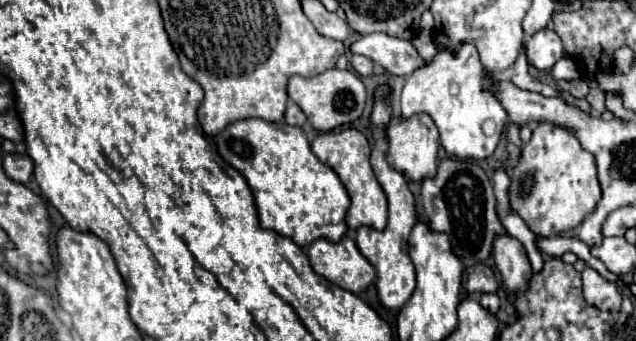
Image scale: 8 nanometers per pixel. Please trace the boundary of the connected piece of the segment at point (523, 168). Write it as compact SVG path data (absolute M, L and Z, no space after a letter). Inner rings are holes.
M538 123L532 139L522 149L518 167L512 171L510 205L528 227L542 237L570 231L582 223L582 219L600 201L600 183L596 171L596 159L586 151L578 137L554 123Z

